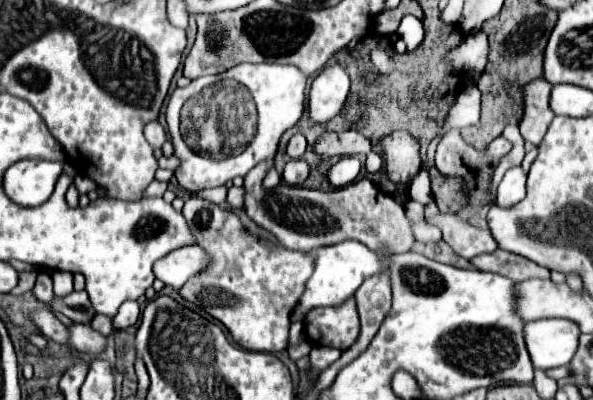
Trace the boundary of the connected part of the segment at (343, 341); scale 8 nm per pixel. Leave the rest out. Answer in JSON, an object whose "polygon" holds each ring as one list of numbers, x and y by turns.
{"polygon":[[355,299,339,307,321,307,305,317,305,335,315,345,331,345,341,351,349,349,359,335,359,315]]}

